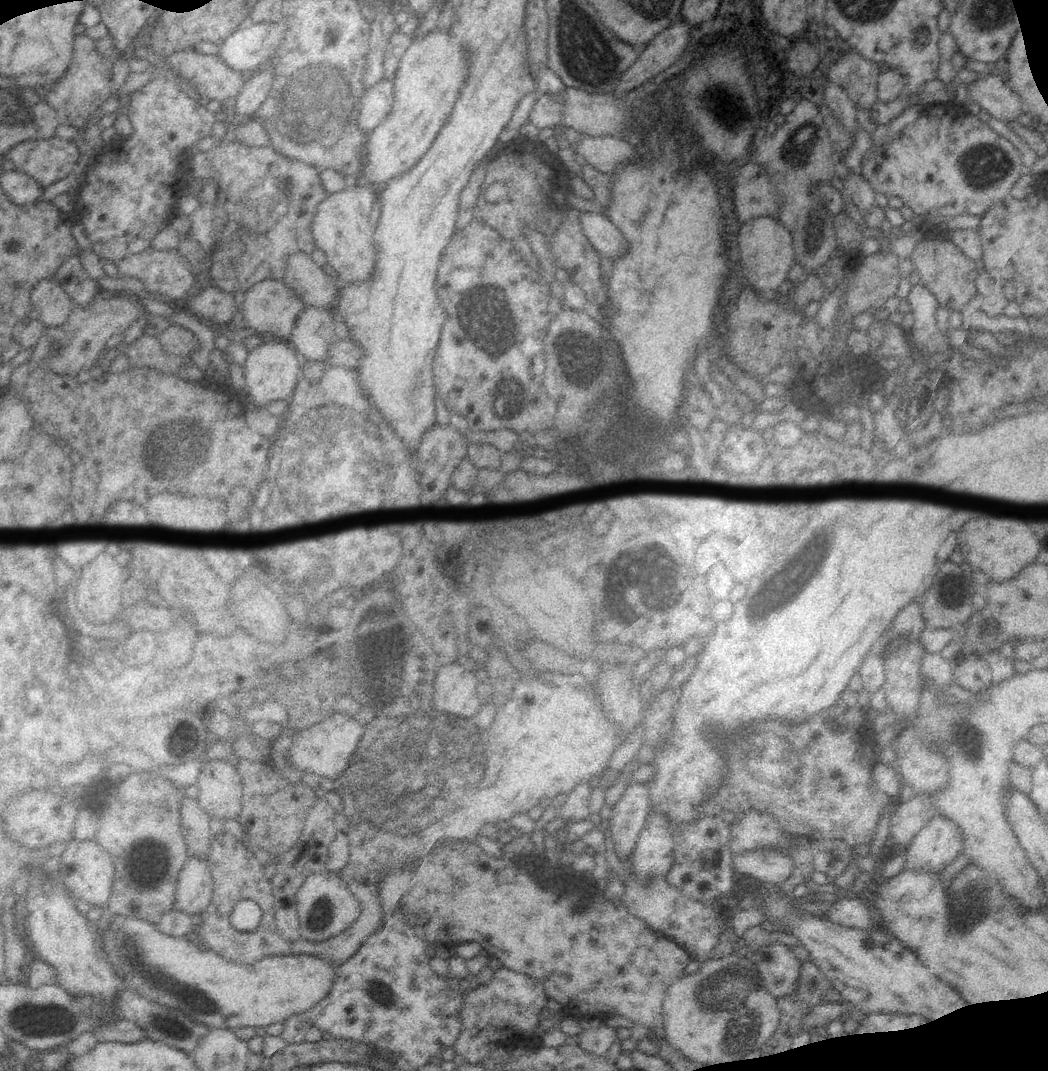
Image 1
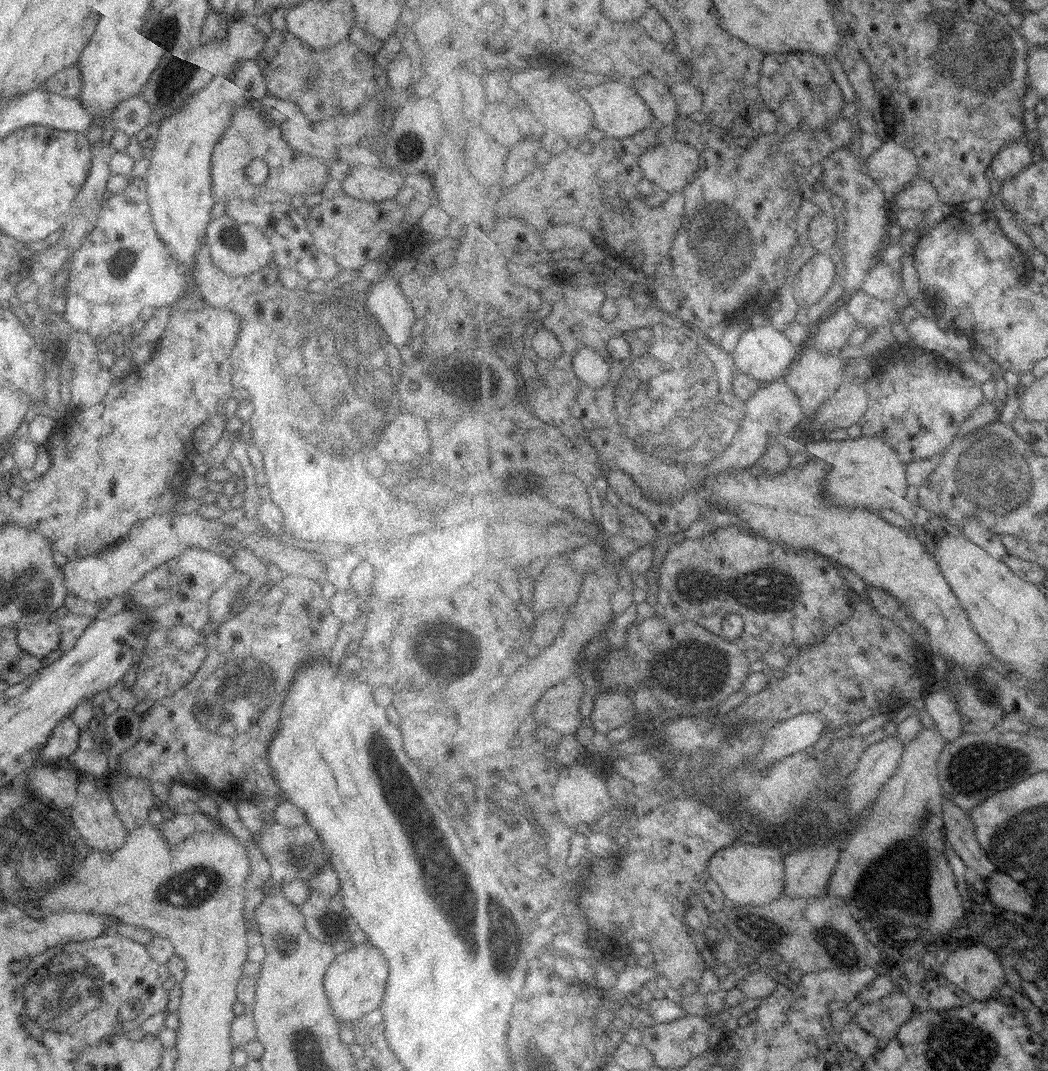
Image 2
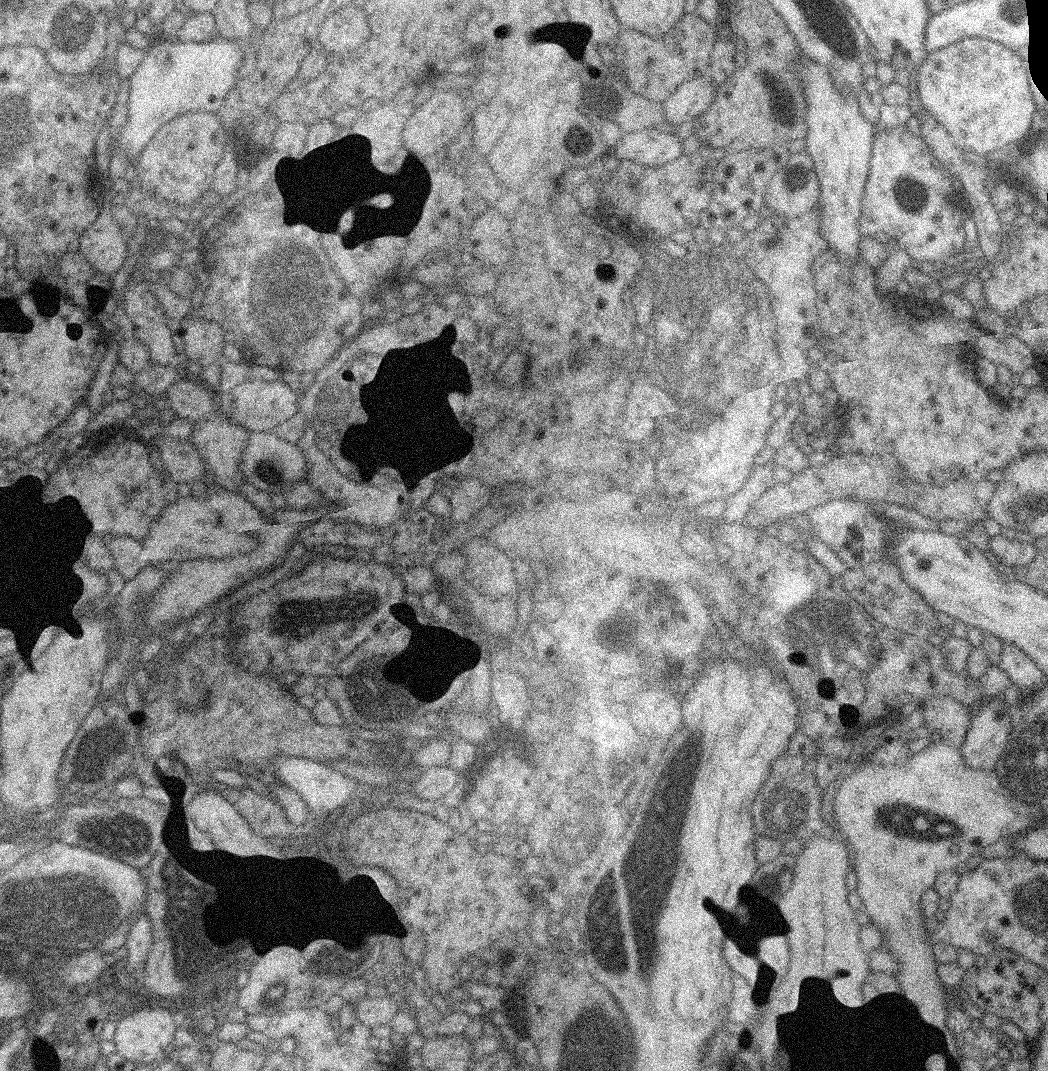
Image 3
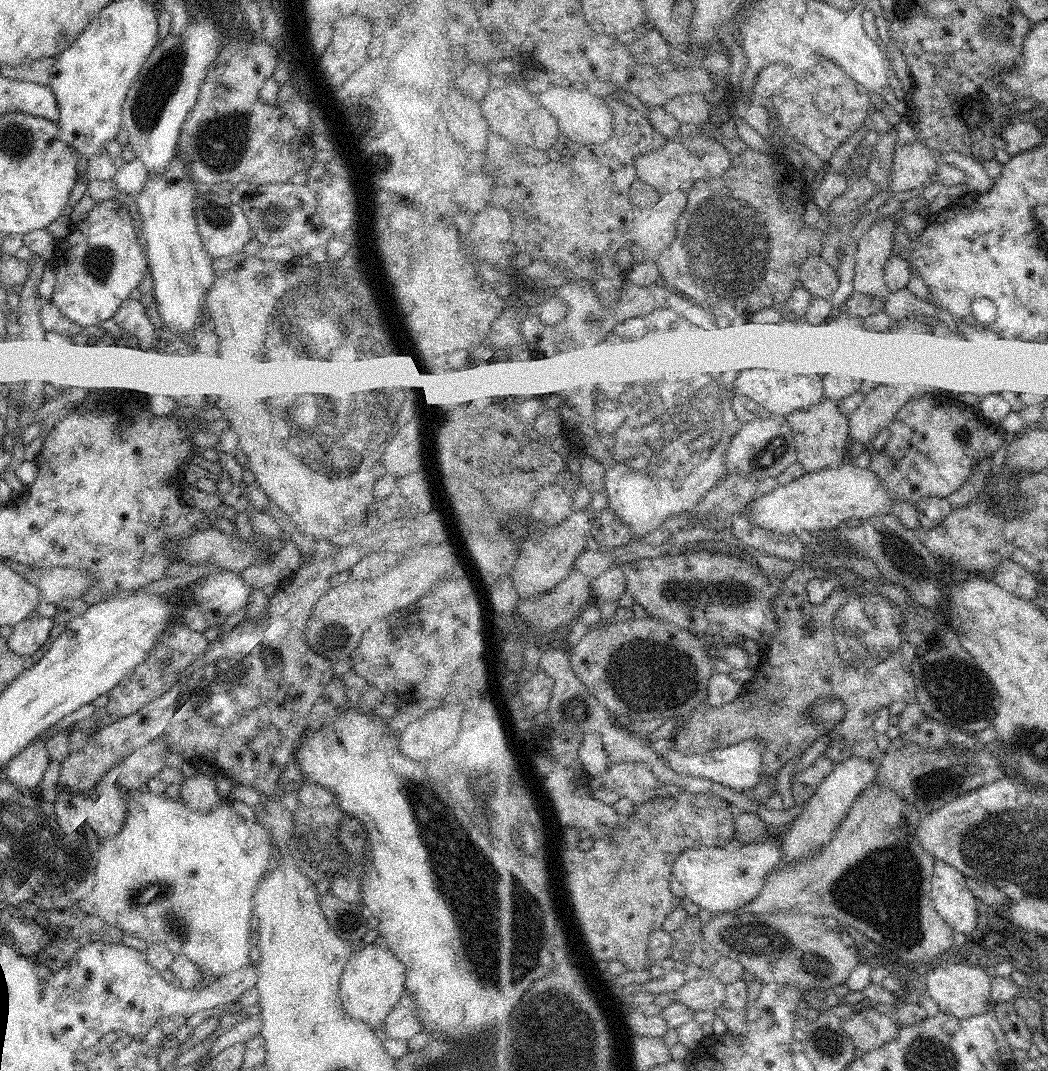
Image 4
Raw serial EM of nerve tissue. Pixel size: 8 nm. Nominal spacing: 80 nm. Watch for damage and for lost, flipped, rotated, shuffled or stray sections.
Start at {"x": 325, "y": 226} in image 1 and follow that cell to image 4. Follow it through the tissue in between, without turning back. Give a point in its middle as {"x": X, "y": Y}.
{"x": 823, "y": 501}

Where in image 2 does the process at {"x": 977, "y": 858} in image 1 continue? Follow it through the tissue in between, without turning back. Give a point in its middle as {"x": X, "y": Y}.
{"x": 194, "y": 892}

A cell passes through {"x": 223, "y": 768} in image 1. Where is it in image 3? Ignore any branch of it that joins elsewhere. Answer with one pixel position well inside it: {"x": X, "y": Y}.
{"x": 653, "y": 148}

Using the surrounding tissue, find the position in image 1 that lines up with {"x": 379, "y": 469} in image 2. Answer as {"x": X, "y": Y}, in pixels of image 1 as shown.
{"x": 493, "y": 703}

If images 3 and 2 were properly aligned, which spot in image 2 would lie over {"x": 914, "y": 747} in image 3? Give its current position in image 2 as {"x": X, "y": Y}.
{"x": 170, "y": 812}

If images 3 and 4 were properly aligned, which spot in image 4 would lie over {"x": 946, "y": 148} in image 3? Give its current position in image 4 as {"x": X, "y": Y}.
{"x": 61, "y": 221}

